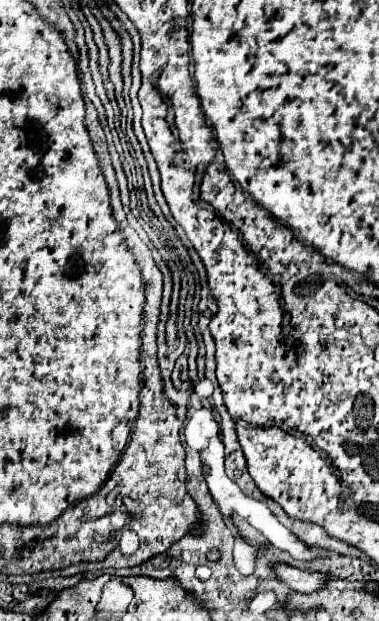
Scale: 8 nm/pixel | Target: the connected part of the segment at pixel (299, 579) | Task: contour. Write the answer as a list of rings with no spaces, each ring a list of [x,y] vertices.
[[[276,565],[274,571],[282,583],[286,583],[290,589],[294,589],[298,593],[312,593],[312,591],[320,589],[320,585],[326,581],[326,577],[322,573],[302,571],[302,569],[296,569],[290,565]]]

